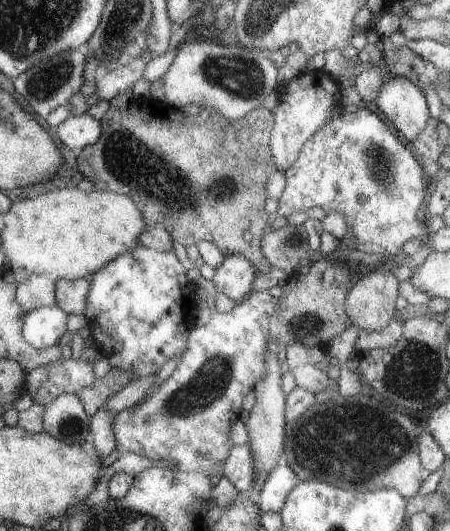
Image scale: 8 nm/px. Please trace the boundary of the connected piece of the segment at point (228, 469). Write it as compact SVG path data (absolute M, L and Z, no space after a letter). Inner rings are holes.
M247 442L231 447L223 464L222 476L233 485L237 492L251 489L255 481L253 457Z

